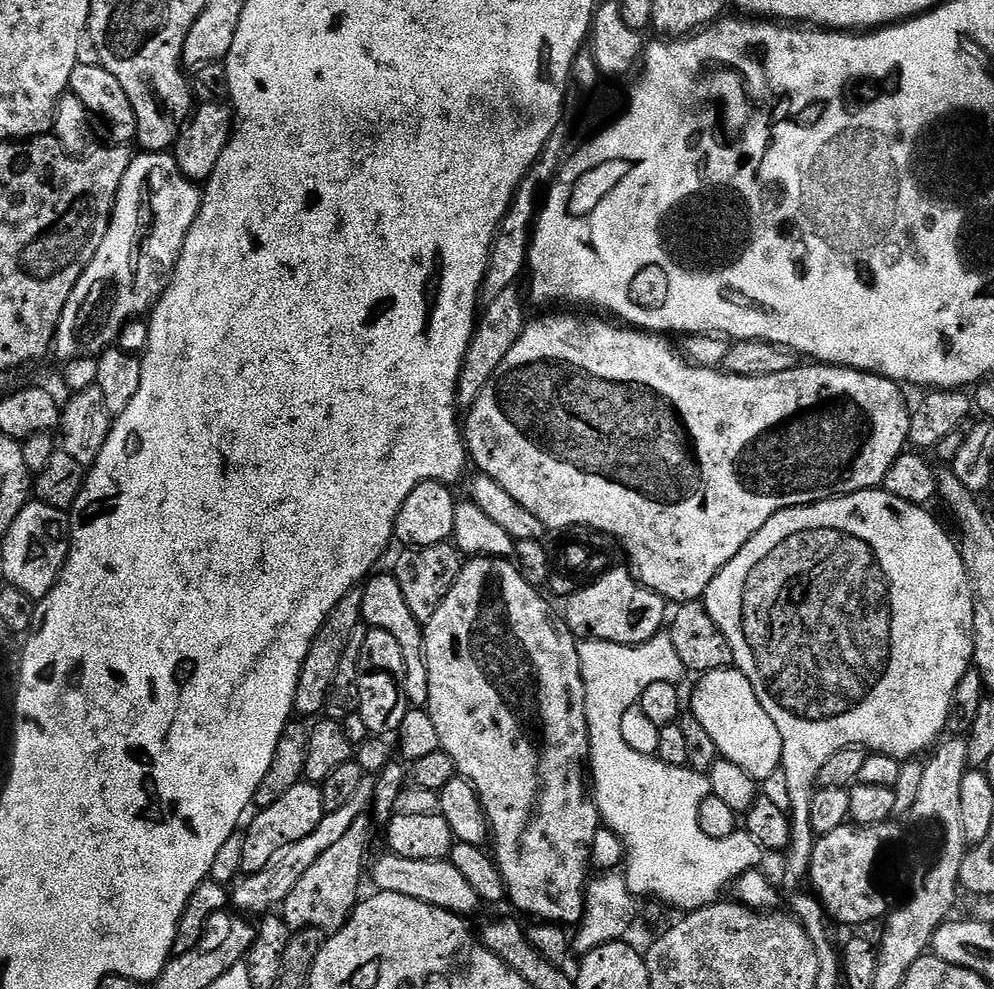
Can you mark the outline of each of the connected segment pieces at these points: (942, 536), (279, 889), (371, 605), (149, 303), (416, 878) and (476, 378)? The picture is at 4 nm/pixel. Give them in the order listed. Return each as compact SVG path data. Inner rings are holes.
M880 488L855 492L849 496L836 496L832 500L807 504L801 508L787 508L774 514L774 518L770 518L770 522L766 522L766 526L762 526L762 530L758 530L758 534L754 534L754 538L750 538L750 542L746 542L746 546L742 546L742 550L738 550L734 558L730 558L728 565L704 591L704 608L722 630L732 651L735 667L746 674L746 678L750 678L750 686L754 686L754 694L758 694L762 710L770 714L774 726L778 726L778 734L782 734L780 762L786 774L786 782L782 788L783 791L788 791L787 807L792 821L792 843L786 849L786 857L788 856L788 876L792 880L803 881L812 861L814 833L808 825L808 815L812 793L818 787L822 766L826 766L826 762L830 762L830 758L834 758L838 750L847 748L862 748L869 753L881 752L901 762L919 757L919 752L927 753L945 735L954 690L958 690L958 682L962 682L962 678L973 667L972 584L968 580L968 571L960 557L957 541L948 537L947 530L928 511L927 507L902 502L902 498L894 498L894 494Z
M366 774L350 801L346 802L342 809L327 813L315 832L304 838L302 842L292 843L275 853L266 864L265 869L258 874L244 876L231 889L231 907L237 913L251 914L253 917L260 918L271 909L269 908L271 904L279 905L283 903L284 899L289 896L290 890L298 884L299 879L306 874L306 871L314 866L318 858L330 850L331 846L334 846L350 830L358 818L367 815L371 811L371 808L375 805L376 782L377 777Z
M373 575L363 585L362 620L369 629L386 630L402 648L405 659L405 698L413 708L424 708L428 702L428 667L424 657L424 630L410 614L410 606L406 606L406 597L402 594L402 586L398 586L395 575Z
M141 151L139 155L129 159L128 169L116 195L116 205L112 207L112 221L108 224L106 238L102 238L98 254L94 254L82 278L78 278L78 286L74 286L70 302L66 302L66 310L62 310L54 341L54 356L60 362L80 360L83 356L98 358L117 343L120 331L131 320L139 316L147 317L151 313L168 288L168 281L172 279L172 272L182 254L186 234L200 213L201 189L182 175L175 155L146 151Z
M383 854L376 860L376 865L371 865L370 880L376 883L376 892L389 892L390 894L405 895L406 898L416 898L418 902L426 902L430 906L438 906L442 910L454 913L455 916L472 918L482 901L478 894L466 882L466 877L452 864L451 859L442 860L415 860L402 858L391 854Z
M513 286L502 290L498 298L487 303L488 310L479 317L476 332L472 335L472 341L468 347L468 353L462 364L460 381L456 383L456 394L461 409L471 408L474 401L486 390L486 386L494 378L498 366L502 366L502 358L518 342L526 327L524 320L524 300L520 297L519 287Z

